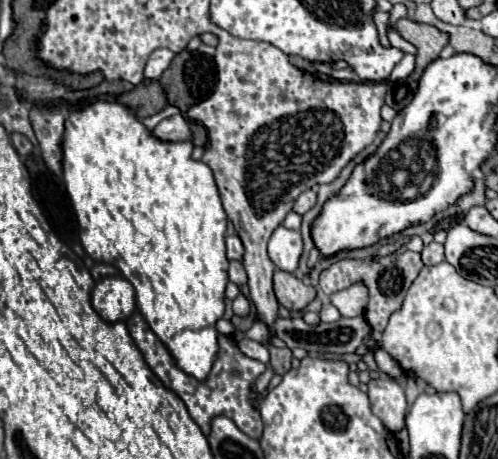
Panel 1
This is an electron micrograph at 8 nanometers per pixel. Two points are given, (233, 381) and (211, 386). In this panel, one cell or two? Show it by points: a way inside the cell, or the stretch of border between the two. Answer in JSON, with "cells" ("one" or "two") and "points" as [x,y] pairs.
{"cells":"one","points":[[221,380]]}

